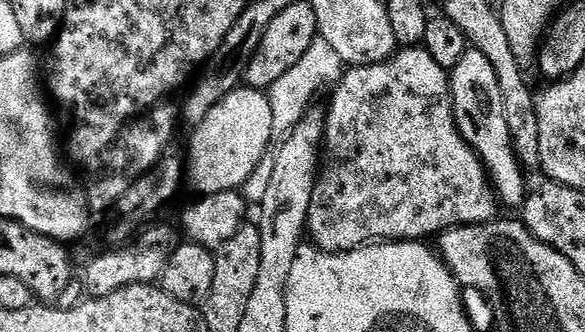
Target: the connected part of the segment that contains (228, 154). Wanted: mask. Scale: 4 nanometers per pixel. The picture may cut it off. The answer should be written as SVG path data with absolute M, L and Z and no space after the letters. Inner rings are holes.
M239 88L227 95L227 99L223 99L203 123L196 125L192 133L193 142L187 156L188 184L194 185L201 195L240 190L241 184L253 177L255 167L266 160L270 152L269 141L274 140L269 98L262 90Z

